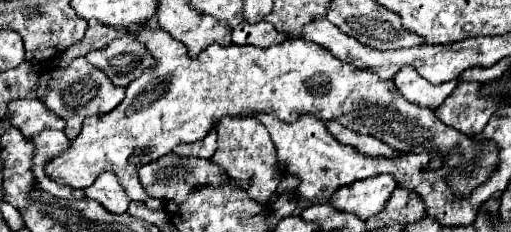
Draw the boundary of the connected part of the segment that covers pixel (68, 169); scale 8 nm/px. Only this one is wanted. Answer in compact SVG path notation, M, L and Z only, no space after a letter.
M146 24L134 30L134 36L154 54L156 64L128 84L118 108L102 116L86 118L82 132L70 142L68 150L46 160L46 176L60 186L88 188L100 172L114 172L132 200L140 200L152 210L162 210L166 204L146 194L138 180L138 170L172 152L172 148L182 142L198 142L224 116L258 112L274 114L284 122L292 122L300 114L314 114L324 122L338 120L358 134L378 136L394 150L428 152L432 156L430 170L442 168L448 150L460 146L464 166L474 164L470 176L458 170L448 176L448 184L460 196L470 194L494 172L494 144L470 140L466 134L442 124L430 108L408 102L394 88L392 80L380 80L376 72L354 68L310 40L286 38L282 44L268 48L236 44L228 48L208 46L198 58L188 58L186 50L160 28L154 30Z

